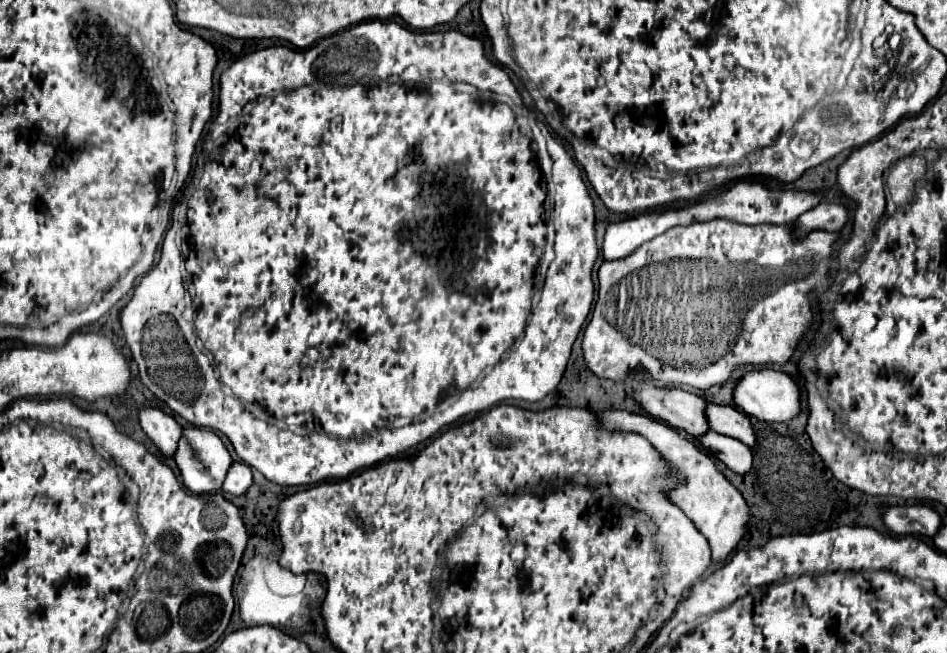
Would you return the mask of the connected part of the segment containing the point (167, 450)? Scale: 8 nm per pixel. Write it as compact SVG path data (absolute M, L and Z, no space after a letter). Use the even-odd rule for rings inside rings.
M145 407L139 411L139 423L163 455L175 453L177 441L181 437L181 425L171 415L155 407Z

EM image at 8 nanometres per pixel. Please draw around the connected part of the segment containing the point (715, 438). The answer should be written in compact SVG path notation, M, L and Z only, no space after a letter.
M709 431L705 435L699 435L695 437L699 441L699 445L715 455L719 461L723 461L731 471L735 473L747 473L751 469L751 463L753 463L753 455L751 455L751 449L737 441L737 439L731 439L731 437L725 437L725 435L719 435L715 431Z

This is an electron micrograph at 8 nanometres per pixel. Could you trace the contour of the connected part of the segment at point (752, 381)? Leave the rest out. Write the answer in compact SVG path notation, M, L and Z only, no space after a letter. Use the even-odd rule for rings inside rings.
M753 369L747 371L733 389L733 403L747 415L753 415L761 421L789 421L799 413L799 387L793 377L775 369Z

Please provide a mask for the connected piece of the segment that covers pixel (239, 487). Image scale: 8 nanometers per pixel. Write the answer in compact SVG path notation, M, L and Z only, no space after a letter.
M233 461L231 469L227 471L227 477L223 481L223 491L233 493L233 495L241 495L251 487L251 483L253 483L251 469L241 461Z

